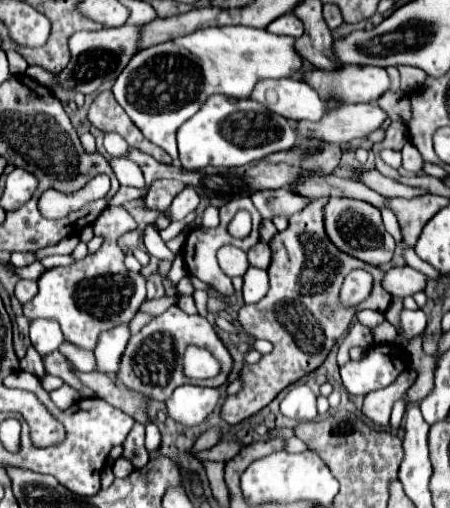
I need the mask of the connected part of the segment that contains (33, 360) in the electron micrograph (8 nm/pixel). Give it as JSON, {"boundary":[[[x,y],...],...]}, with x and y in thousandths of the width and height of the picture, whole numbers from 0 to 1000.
{"boundary":[[[71,679],[60,687],[58,701],[44,711],[44,726],[82,740],[87,746],[102,738],[93,703]]]}

